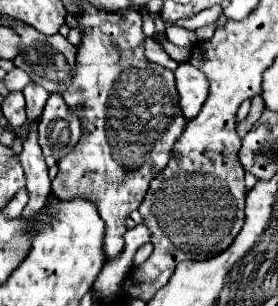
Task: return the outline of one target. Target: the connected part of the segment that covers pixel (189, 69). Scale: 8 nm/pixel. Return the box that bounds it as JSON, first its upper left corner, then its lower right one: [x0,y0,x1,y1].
[174,61,210,119]

